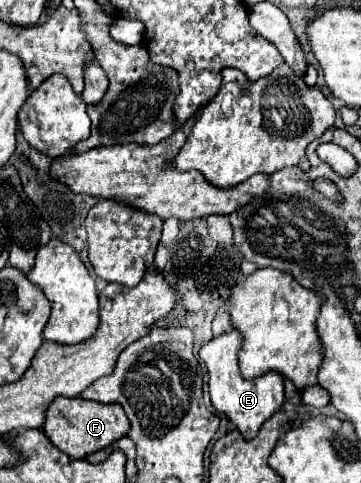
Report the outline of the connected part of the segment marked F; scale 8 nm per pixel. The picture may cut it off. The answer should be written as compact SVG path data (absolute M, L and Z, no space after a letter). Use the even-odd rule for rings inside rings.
M55 398L51 406L47 408L45 422L43 422L43 432L51 440L51 444L59 450L63 450L71 458L87 458L89 454L103 450L111 446L115 440L125 436L129 428L129 420L123 412L123 408L113 406L113 404L99 404L99 402L89 402L83 398Z

